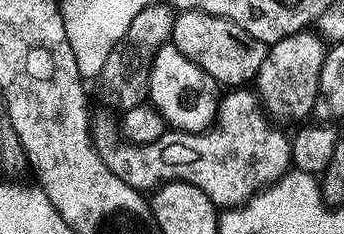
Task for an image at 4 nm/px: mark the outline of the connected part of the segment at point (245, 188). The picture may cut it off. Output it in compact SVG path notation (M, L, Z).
M235 88L224 93L213 125L198 134L168 132L141 146L121 140L120 127L111 126L107 118L96 122L94 119L93 126L95 151L109 172L134 190L151 192L165 182L184 182L201 188L217 208L242 206L288 173L291 166L288 135L283 135L279 131L282 129L269 121L256 91L251 88Z

